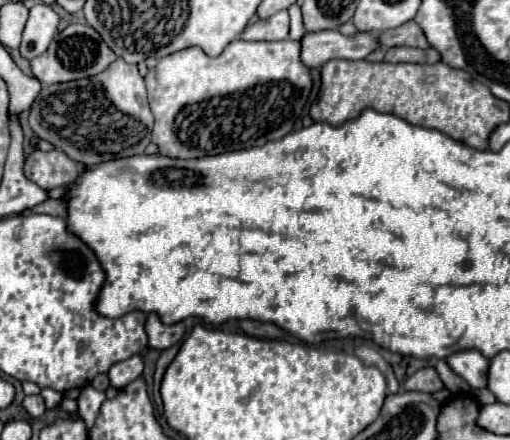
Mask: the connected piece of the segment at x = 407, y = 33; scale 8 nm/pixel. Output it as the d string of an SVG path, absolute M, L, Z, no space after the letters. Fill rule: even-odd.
M408 21L402 27L396 29L388 29L384 33L380 33L380 45L384 49L388 47L396 47L396 45L406 45L406 47L420 47L420 49L428 49L428 41L424 31L418 27L416 21Z

